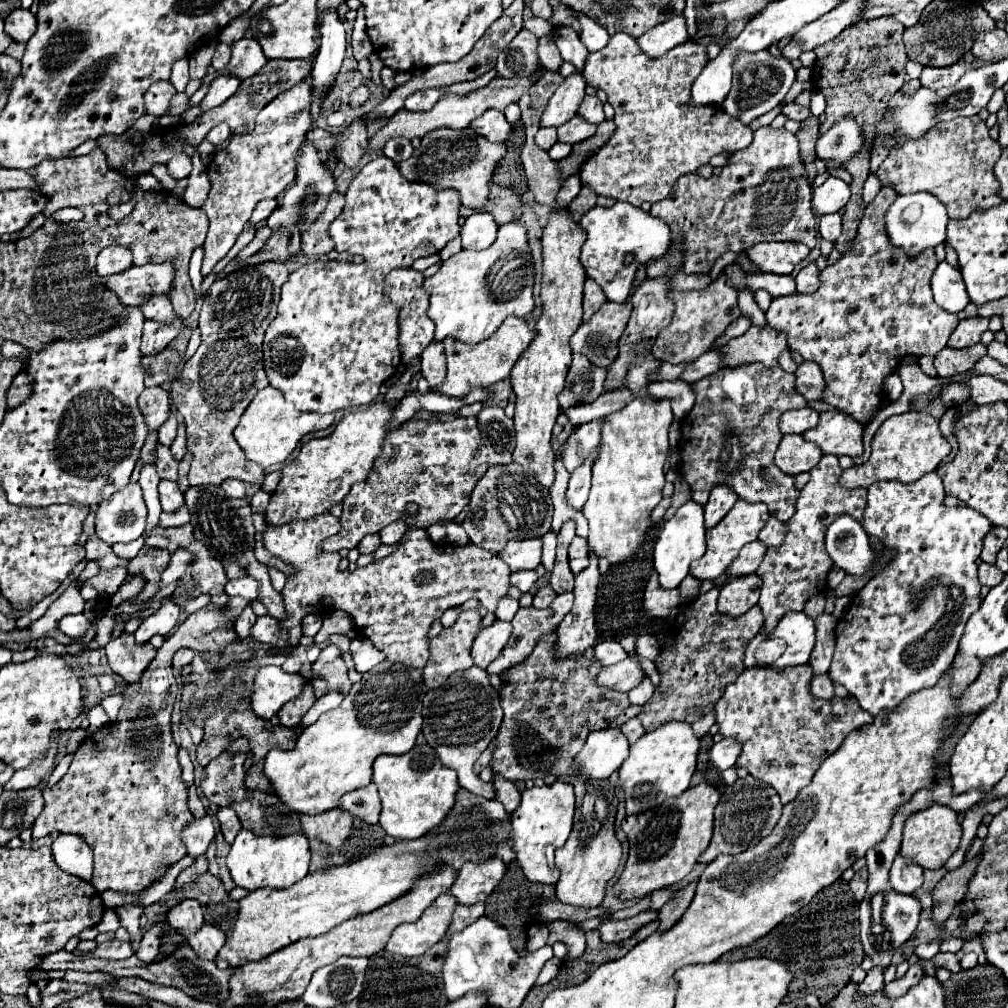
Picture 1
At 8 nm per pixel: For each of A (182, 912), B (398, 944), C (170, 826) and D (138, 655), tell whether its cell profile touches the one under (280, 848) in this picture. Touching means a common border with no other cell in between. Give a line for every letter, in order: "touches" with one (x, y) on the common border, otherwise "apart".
A: apart
B: apart
C: apart
D: apart

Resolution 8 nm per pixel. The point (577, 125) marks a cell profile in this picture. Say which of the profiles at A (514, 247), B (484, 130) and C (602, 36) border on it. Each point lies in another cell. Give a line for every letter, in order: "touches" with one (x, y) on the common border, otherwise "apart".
A: apart
B: apart
C: apart

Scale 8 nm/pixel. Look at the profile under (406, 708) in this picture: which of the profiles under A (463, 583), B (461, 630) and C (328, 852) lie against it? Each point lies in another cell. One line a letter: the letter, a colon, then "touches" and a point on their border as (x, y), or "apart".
A: touches (404, 664)
B: touches (423, 680)
C: touches (319, 812)

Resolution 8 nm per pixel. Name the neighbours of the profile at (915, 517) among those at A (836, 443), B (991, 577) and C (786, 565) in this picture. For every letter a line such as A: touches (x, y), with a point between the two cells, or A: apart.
A: apart
B: touches (978, 577)
C: touches (865, 504)

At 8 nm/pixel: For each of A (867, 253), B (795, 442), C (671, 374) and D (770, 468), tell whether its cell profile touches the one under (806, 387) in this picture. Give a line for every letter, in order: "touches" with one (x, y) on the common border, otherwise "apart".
A: touches (822, 374)
B: apart
C: apart
D: touches (797, 390)

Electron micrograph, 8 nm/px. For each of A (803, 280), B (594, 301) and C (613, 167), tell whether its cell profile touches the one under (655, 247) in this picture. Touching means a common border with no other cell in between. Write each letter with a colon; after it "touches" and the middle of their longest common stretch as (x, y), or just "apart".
A: apart
B: touches (599, 286)
C: touches (629, 203)

